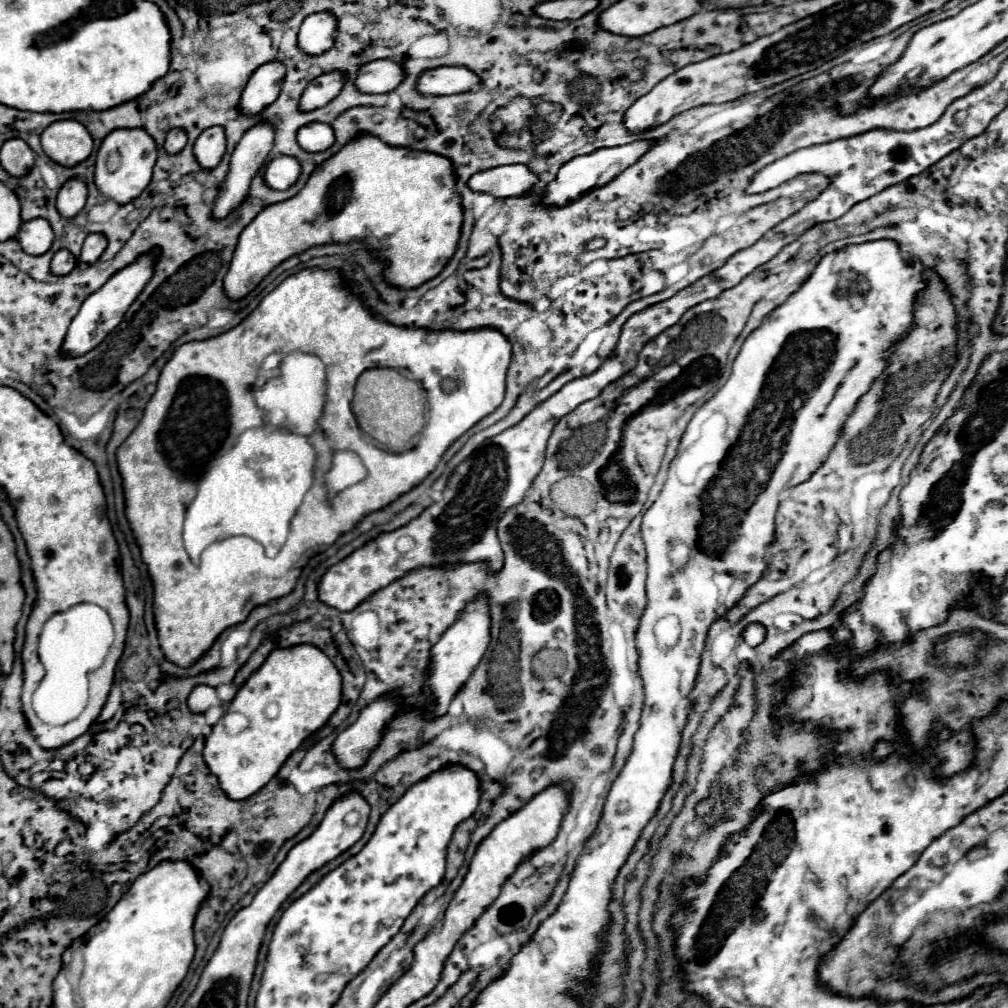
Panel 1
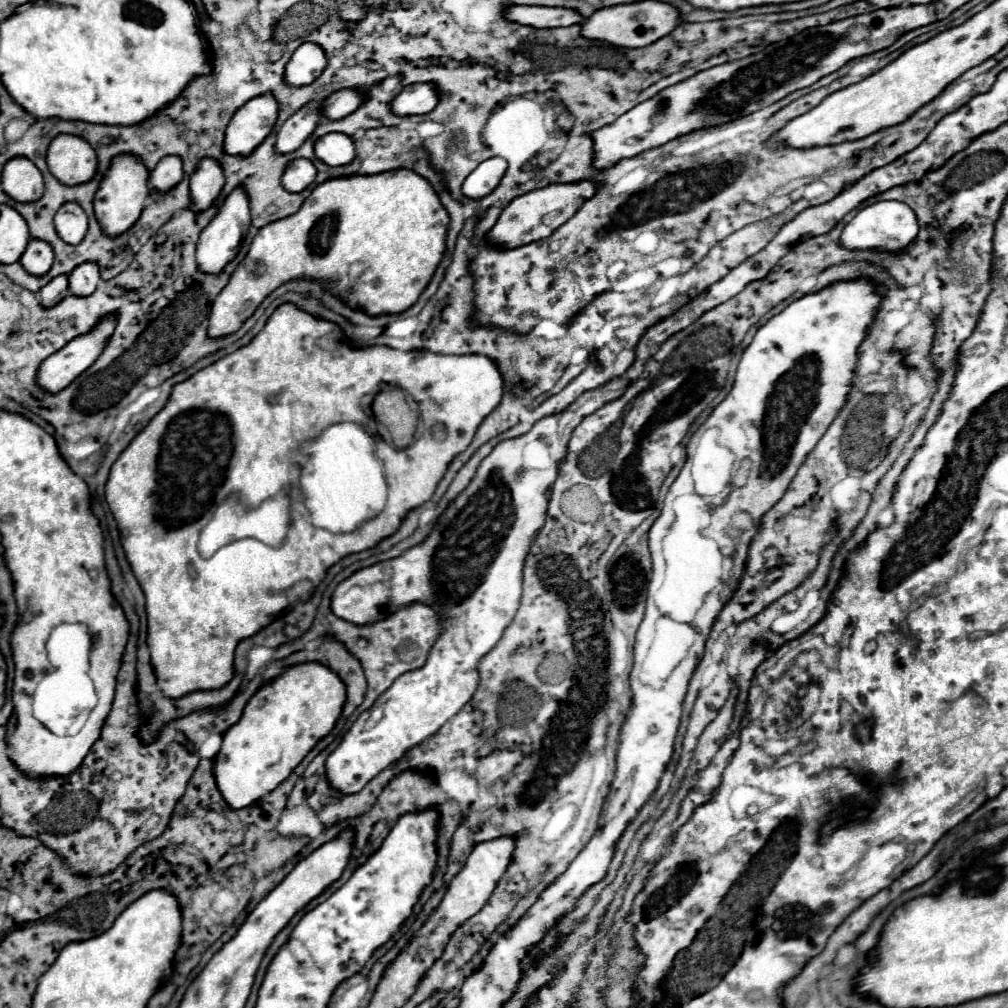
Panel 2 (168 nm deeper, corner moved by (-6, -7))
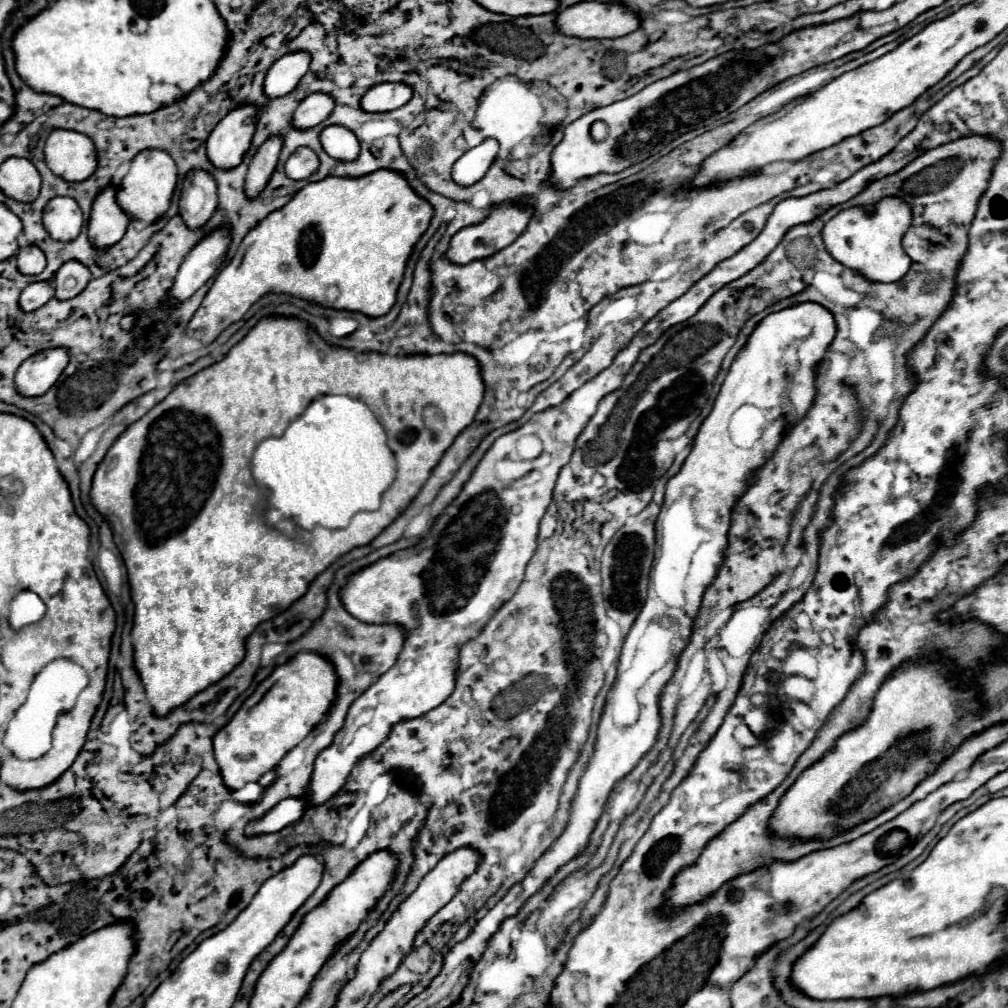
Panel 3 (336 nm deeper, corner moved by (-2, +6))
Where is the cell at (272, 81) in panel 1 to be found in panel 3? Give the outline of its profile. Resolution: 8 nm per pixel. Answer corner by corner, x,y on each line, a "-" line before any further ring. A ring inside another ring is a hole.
238,106
228,112
212,130
206,148
208,158
218,168
234,168
242,162
244,152
256,132
256,106

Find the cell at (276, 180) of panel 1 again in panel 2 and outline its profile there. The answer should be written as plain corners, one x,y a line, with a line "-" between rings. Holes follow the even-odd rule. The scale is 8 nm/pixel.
294,159
282,177
282,185
286,191
300,193
316,179
316,167
308,159

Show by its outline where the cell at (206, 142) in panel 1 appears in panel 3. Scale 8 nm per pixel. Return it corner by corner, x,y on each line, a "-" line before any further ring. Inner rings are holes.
190,170
184,178
182,192
184,198
180,194
178,204
180,216
190,228
202,226
216,210
216,180
212,174
204,174
204,170

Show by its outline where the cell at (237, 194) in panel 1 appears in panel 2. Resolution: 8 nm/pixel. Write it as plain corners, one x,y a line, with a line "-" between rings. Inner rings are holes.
238,187
236,191
232,191
232,195
228,195
228,199
224,201
224,205
220,207
218,215
210,221
210,225
200,233
198,239
198,249
196,249
196,265
200,273
206,275
216,275
220,273
238,253
242,237
246,235
250,227
250,209
248,209
248,197
244,195
244,189

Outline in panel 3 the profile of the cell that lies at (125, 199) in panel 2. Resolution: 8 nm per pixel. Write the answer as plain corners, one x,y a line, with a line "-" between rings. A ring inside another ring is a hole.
106,186
100,190
92,204
92,214
88,220
88,236
94,248
106,248
122,240
130,224
128,214
116,206
116,186

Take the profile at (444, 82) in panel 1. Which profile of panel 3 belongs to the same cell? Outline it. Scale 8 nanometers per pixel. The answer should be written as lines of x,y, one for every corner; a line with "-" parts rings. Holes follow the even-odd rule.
382,82
372,86
360,100
366,112
390,112
412,98
412,88
404,82

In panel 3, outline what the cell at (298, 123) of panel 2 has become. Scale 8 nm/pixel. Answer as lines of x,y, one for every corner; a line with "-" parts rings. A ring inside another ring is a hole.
268,138
268,142
264,142
258,148
246,174
246,196
256,196
266,186
270,174
276,168
280,150
282,150
280,138

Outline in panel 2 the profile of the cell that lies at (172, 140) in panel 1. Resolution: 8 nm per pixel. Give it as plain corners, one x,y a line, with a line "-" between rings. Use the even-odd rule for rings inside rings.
168,155
168,157
160,159
160,163
150,171
148,183
150,183
152,191
156,191
158,195
164,195
164,193
172,191
182,181
182,177
184,177
184,171
182,171
180,157

